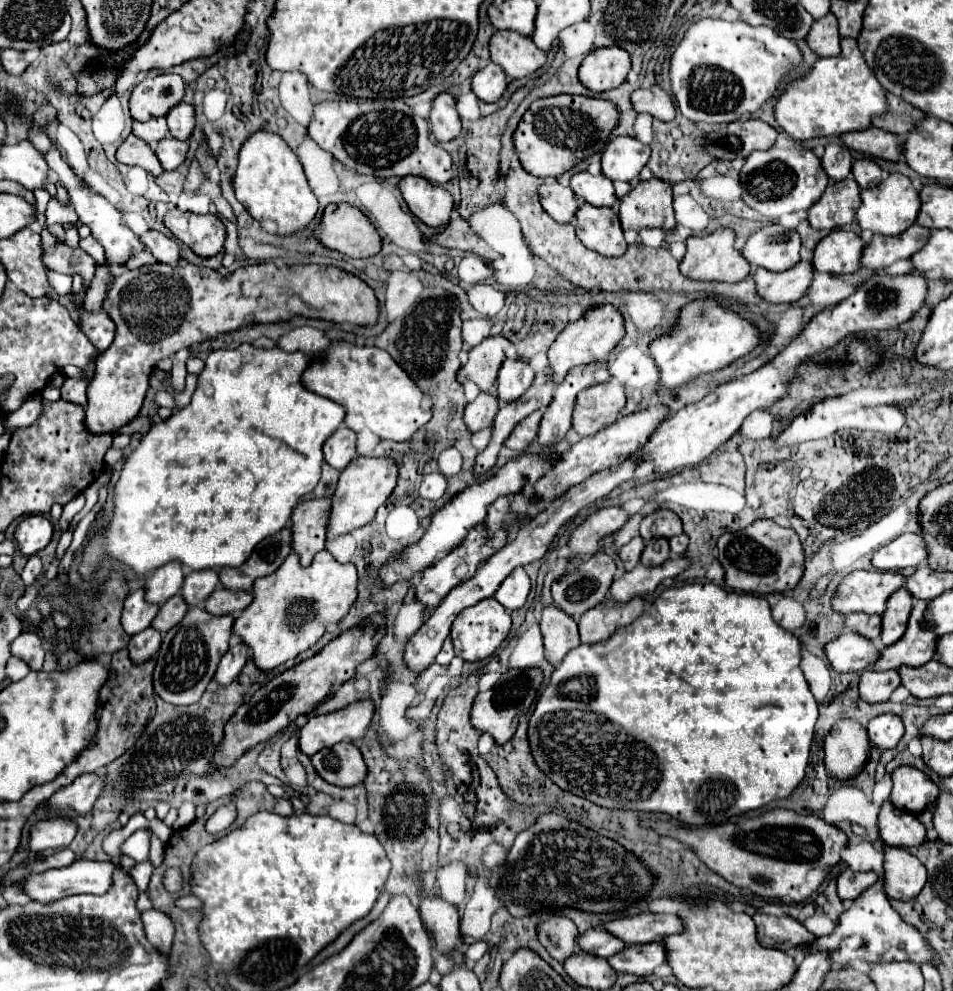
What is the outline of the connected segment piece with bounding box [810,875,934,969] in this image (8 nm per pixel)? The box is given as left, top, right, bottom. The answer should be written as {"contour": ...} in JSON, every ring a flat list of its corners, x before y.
{"contour":[[880,875,878,881,868,887,860,897,854,899,852,907,840,915,840,921,834,929,834,933,826,937,818,937,814,945,810,945,812,951,830,951,832,953,832,969,846,967,854,959,864,959,868,963,888,963,888,961,914,961,918,965,930,961,934,963,934,951,928,947,924,937,908,923,900,919,900,915,892,909,888,895,884,891,884,877]]}

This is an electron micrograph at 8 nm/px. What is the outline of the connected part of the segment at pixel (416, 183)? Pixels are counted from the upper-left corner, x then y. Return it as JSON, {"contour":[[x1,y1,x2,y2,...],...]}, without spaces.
{"contour":[[408,175,400,181,400,191,408,203,408,209,424,225,440,229,450,223,454,199,442,185,432,185,422,177]]}

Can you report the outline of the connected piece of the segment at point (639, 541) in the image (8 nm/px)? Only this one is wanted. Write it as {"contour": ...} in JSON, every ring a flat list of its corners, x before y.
{"contour":[[634,537,632,541,628,541,628,543,620,549,618,555,620,555,626,571,632,571,632,569,638,565,642,551,644,551,644,539,642,539,642,537]]}

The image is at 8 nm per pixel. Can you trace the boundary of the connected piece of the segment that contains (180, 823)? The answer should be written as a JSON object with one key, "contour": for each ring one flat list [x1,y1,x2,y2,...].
{"contour":[[186,801,186,803,178,809,178,819,176,819,176,823,172,825,172,829,182,829,182,827,190,825,194,819,196,819,196,817,194,817,194,805,192,805,190,801]]}

